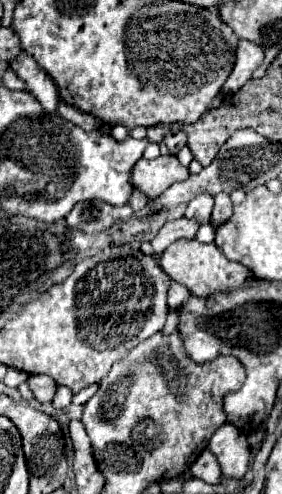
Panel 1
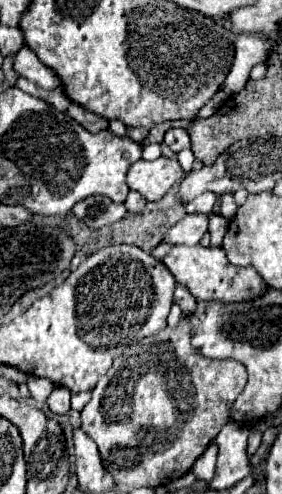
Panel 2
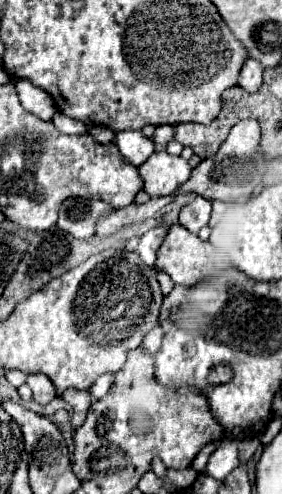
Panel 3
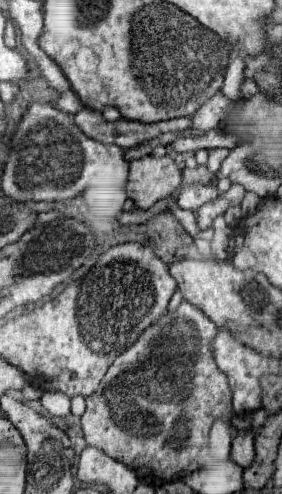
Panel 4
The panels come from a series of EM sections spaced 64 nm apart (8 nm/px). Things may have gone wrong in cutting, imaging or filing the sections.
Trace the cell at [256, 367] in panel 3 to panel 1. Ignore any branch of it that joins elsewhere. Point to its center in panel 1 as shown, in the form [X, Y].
[261, 325]

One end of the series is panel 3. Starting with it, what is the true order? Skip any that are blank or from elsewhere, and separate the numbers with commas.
3, 1, 2, 4

